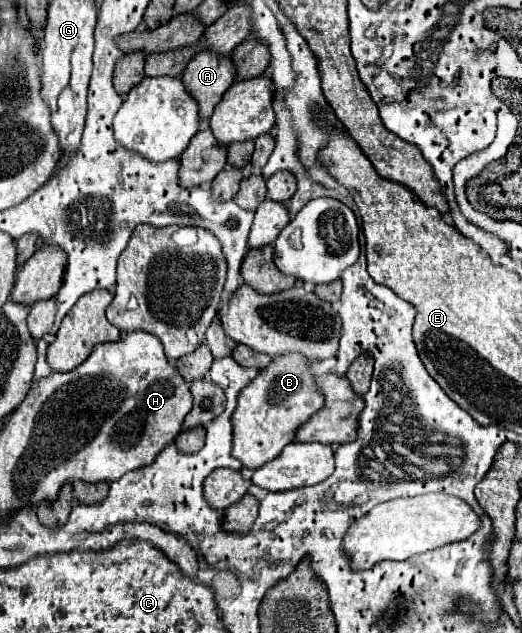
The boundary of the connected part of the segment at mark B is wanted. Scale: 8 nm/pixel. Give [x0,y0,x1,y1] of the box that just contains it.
[233,354,323,470]

